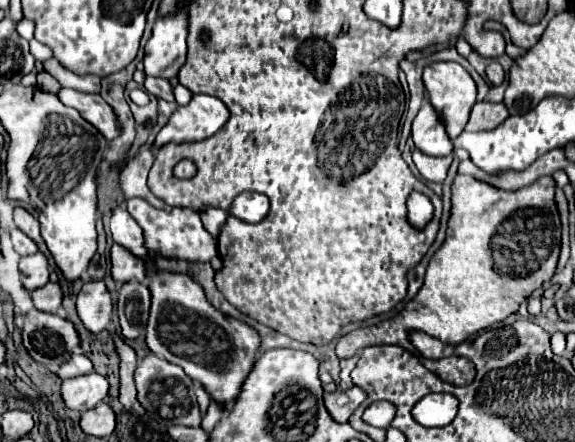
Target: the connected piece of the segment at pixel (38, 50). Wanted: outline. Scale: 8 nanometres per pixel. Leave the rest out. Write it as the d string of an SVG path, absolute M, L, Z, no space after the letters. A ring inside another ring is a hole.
M35 38L29 42L29 46L31 46L31 54L35 56L35 60L37 60L39 64L43 64L45 60L49 60L49 58L53 56L53 50L51 50L49 46L45 46L45 44L37 42Z

